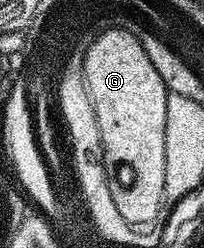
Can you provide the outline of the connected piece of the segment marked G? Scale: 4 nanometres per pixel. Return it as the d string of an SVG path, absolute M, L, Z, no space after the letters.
M108 29L99 30L91 41L83 60L84 80L101 132L103 167L117 212L132 226L143 228L164 213L166 84L133 32Z

